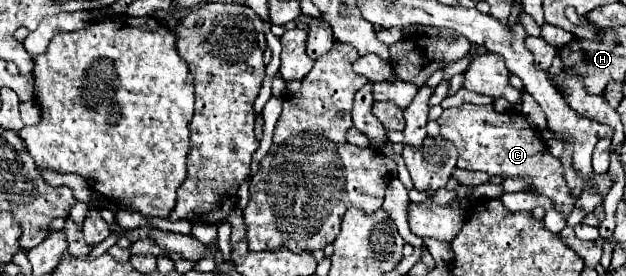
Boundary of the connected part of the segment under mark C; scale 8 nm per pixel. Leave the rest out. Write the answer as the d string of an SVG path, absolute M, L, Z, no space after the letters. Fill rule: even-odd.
M463 103L459 107L445 109L437 123L441 127L441 137L451 141L459 151L457 167L467 171L485 171L487 175L527 179L529 181L527 189L551 199L555 211L563 215L573 213L577 197L569 193L569 185L563 175L563 165L549 153L545 143L541 145L539 131L529 125L523 113L519 111L497 113L493 105Z

